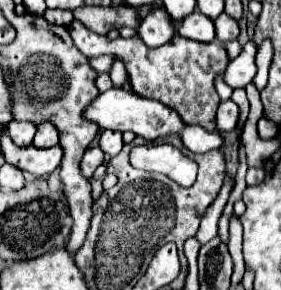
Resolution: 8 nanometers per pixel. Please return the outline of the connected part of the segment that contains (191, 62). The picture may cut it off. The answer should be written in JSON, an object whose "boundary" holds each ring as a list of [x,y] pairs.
{"boundary":[[[72,21],[68,27],[70,35],[74,39],[74,45],[84,53],[88,59],[98,57],[98,55],[116,55],[124,61],[128,79],[132,85],[132,91],[140,97],[156,99],[174,111],[182,115],[186,121],[196,121],[196,125],[204,129],[216,129],[214,125],[214,113],[218,107],[218,93],[214,89],[214,77],[216,73],[222,73],[226,69],[226,49],[222,43],[212,41],[212,43],[200,43],[192,41],[180,35],[174,35],[172,41],[168,41],[162,47],[146,47],[140,37],[118,37],[114,41],[106,39],[104,35],[90,33],[80,21]]]}

